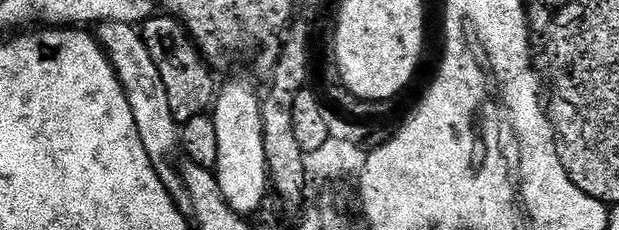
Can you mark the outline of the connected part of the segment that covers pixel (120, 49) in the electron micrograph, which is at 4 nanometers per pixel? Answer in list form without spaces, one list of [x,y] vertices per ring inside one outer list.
[[[104,22],[99,25],[98,39],[100,47],[108,55],[108,61],[114,66],[118,82],[122,82],[126,90],[126,102],[130,102],[130,110],[138,126],[138,138],[142,138],[142,146],[146,146],[146,154],[154,170],[162,178],[166,190],[180,211],[185,214],[191,213],[190,194],[186,190],[183,178],[180,177],[177,165],[172,165],[172,159],[178,156],[180,147],[180,125],[176,123],[174,114],[170,111],[170,97],[166,94],[162,74],[158,74],[158,66],[154,66],[154,58],[150,58],[150,50],[146,50],[143,35],[126,22]]]

